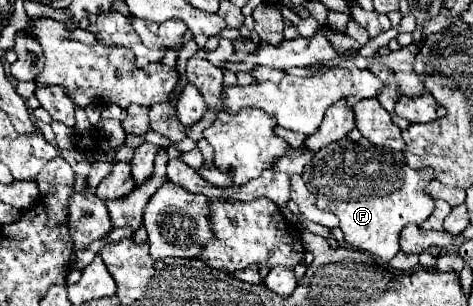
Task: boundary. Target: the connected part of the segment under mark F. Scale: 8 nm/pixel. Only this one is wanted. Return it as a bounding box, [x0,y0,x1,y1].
[303,138,435,262]

